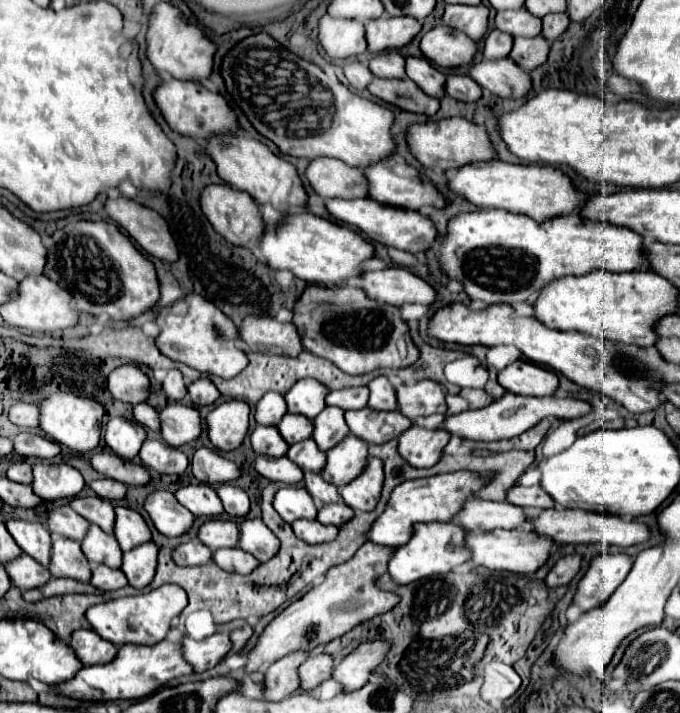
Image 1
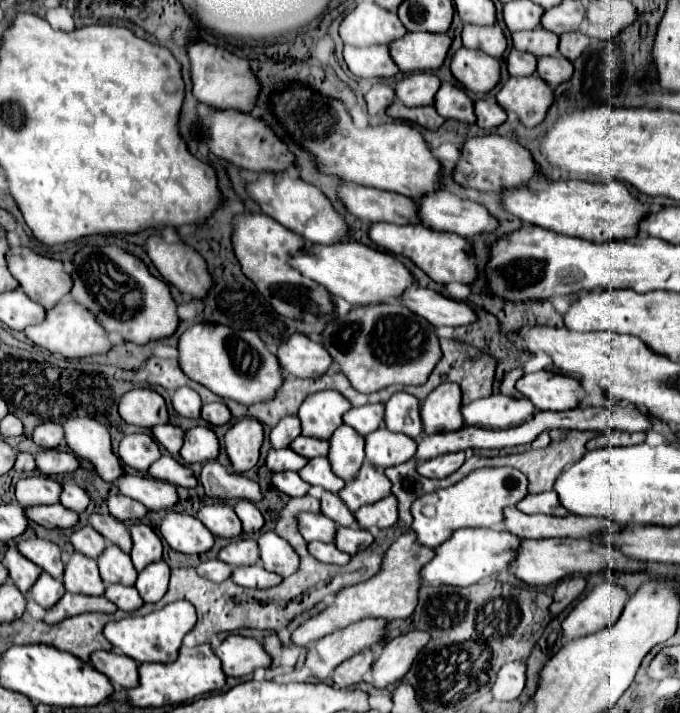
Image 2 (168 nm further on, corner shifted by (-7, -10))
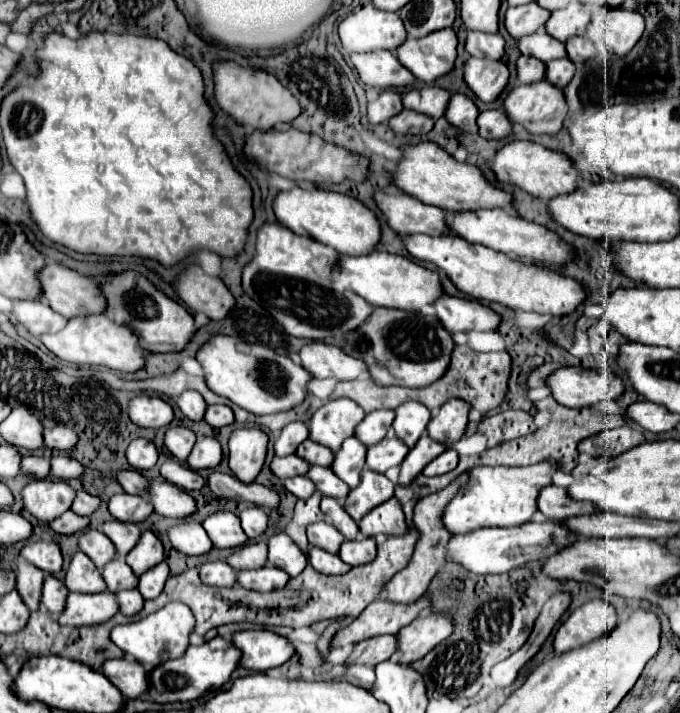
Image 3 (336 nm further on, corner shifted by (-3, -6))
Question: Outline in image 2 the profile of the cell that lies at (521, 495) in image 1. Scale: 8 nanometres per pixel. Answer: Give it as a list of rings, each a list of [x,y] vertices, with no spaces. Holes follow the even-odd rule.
[[[554,490],[544,494],[530,494],[518,502],[518,510],[526,514],[550,514],[550,516],[568,516],[568,510],[558,502]]]

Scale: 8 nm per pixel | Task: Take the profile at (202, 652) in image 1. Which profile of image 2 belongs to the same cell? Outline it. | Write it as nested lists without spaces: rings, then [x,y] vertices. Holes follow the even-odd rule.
[[[228,636],[214,654],[222,660],[226,676],[248,676],[254,668],[268,668],[270,658],[256,638]]]

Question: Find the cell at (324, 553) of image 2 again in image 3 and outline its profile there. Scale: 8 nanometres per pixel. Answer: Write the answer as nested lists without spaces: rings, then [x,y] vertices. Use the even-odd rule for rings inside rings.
[[[310,548],[308,558],[310,558],[312,568],[316,568],[316,572],[326,574],[326,576],[338,576],[338,574],[346,574],[346,572],[352,568],[352,566],[344,564],[344,562],[340,560],[340,556],[328,554],[328,552],[320,550],[320,548]]]

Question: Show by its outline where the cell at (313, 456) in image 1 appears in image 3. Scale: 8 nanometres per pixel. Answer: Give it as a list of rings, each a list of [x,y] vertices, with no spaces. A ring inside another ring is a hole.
[[[310,466],[308,470],[308,478],[316,484],[316,488],[320,492],[324,492],[326,496],[332,496],[336,500],[344,500],[350,492],[348,484],[342,482],[330,468],[320,468],[320,466]]]

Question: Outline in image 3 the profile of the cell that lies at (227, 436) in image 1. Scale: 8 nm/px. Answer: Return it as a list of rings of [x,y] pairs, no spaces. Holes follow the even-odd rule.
[[[238,428],[230,436],[230,470],[244,482],[254,482],[260,474],[266,450],[268,436],[260,428]]]

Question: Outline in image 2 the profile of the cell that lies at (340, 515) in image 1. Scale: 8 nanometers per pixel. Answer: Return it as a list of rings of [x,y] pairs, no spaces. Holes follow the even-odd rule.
[[[348,526],[348,528],[338,528],[336,530],[336,540],[334,540],[334,544],[340,548],[340,550],[344,550],[344,552],[348,552],[350,556],[354,554],[354,552],[358,552],[358,550],[362,550],[362,548],[368,548],[370,544],[372,544],[372,534],[368,532],[368,530],[364,530],[364,528],[354,528],[354,526]]]

